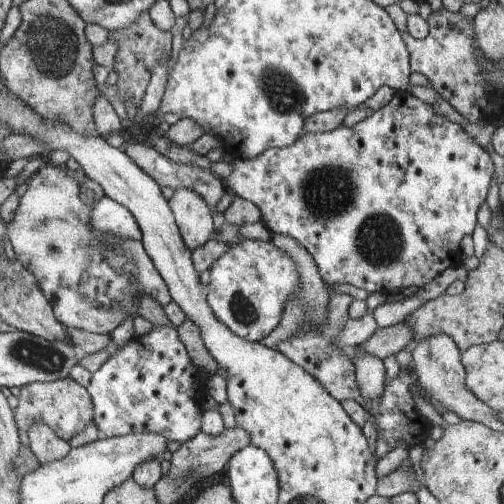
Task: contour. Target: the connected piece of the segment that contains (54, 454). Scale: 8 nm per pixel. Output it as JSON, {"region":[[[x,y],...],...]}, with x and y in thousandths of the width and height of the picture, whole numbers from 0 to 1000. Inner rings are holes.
{"region":[[[71,837],[67,845],[60,845],[60,853],[54,859],[60,873],[60,889],[79,911],[81,925],[135,905],[135,899],[143,893],[139,881],[123,873],[123,869],[115,869],[111,859],[103,857],[87,837]]]}

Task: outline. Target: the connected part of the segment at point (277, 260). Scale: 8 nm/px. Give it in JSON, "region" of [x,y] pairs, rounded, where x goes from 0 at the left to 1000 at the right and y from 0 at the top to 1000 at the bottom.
{"region":[[[480,472],[468,480],[448,504],[442,504],[415,532],[417,562],[413,597],[425,623],[437,639],[444,641],[464,663],[476,671],[488,671],[496,679],[512,679],[534,667],[552,645],[558,643],[565,611],[583,599],[583,583],[597,565],[597,544],[589,522],[575,512],[567,498],[556,496],[544,488],[540,476],[498,476]]]}

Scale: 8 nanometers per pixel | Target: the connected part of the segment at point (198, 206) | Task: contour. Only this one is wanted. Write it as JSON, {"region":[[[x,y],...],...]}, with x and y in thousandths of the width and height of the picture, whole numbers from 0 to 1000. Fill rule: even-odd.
{"region":[[[369,369],[349,373],[335,397],[359,468],[377,500],[409,484],[425,464],[423,419],[409,403],[393,381]]]}

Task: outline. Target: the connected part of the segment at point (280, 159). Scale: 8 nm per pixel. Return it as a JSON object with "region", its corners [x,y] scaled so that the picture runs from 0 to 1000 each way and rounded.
{"region":[[[788,183],[782,194],[762,210],[740,222],[736,230],[710,242],[698,252],[665,254],[637,264],[607,264],[591,282],[567,294],[534,294],[512,313],[466,315],[464,341],[446,357],[452,377],[460,377],[468,391],[502,401],[518,417],[518,435],[528,440],[538,462],[571,464],[603,488],[623,512],[641,558],[651,567],[667,563],[692,563],[734,581],[758,579],[772,583],[790,579],[813,567],[837,571],[861,552],[873,548],[885,534],[917,524],[913,480],[921,468],[937,468],[944,452],[944,425],[964,401],[972,361],[980,347],[980,321],[964,298],[956,298],[937,272],[913,254],[909,244],[871,230],[855,206],[821,192],[813,183]]]}

